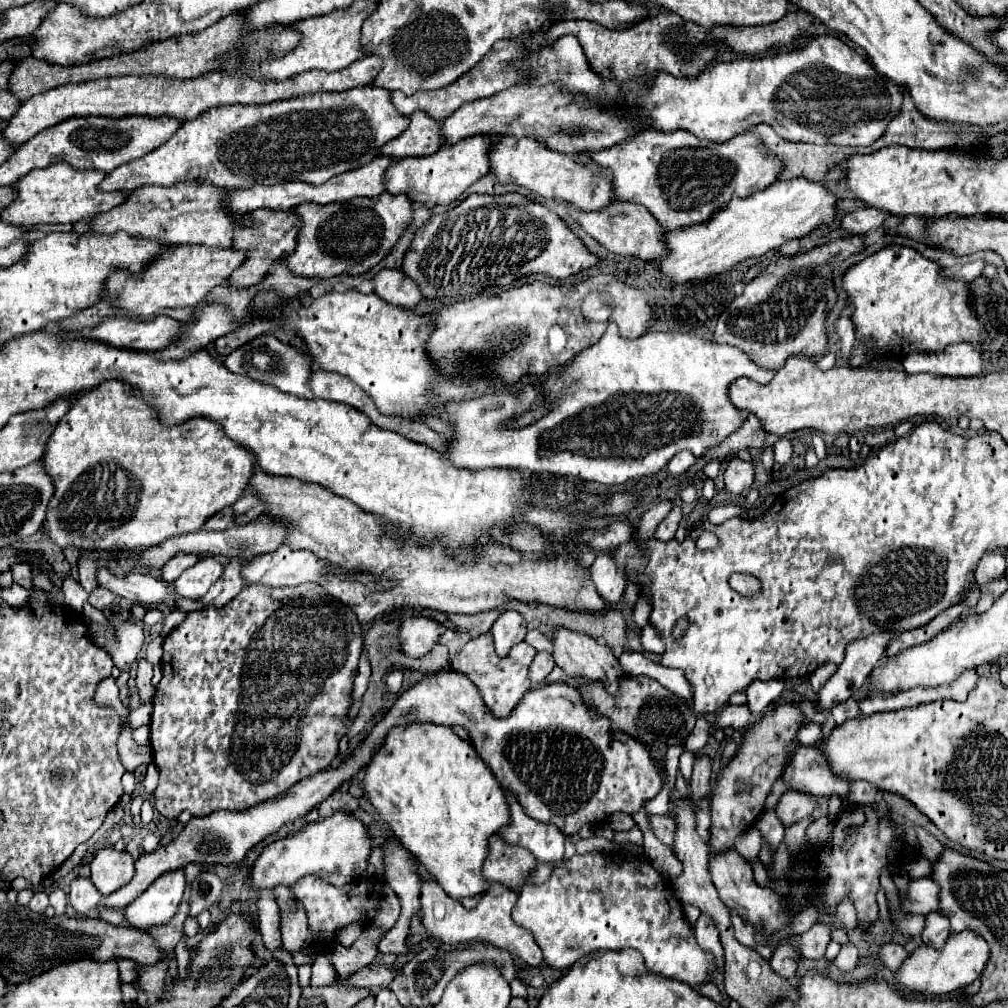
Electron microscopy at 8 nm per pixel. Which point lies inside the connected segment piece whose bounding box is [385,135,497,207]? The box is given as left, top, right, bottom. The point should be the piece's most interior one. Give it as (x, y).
(438, 179)

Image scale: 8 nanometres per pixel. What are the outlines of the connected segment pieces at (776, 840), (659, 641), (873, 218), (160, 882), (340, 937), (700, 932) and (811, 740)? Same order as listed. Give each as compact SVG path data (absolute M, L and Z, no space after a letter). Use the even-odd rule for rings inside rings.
M779 779L775 785L773 785L773 791L771 795L767 797L767 803L765 803L765 811L763 815L759 817L759 821L755 823L755 827L761 831L761 837L767 839L769 845L775 845L775 849L779 847L781 839L783 839L783 833L785 833L785 827L783 823L779 823L779 817L775 815L775 805L777 805L777 799L779 795L783 795L787 791L787 783L783 779Z
M647 623L647 625L643 627L641 643L643 643L643 649L645 649L645 651L657 653L657 655L661 655L661 653L665 651L665 641L663 641L663 637L659 635L659 631L655 631L655 627L653 627L651 623Z
M867 207L867 209L857 209L853 213L847 213L841 221L841 227L847 231L847 233L853 233L853 235L865 235L873 229L879 229L885 219L891 217L887 215L885 211L875 211L873 207Z
M185 869L157 877L131 905L123 909L125 923L137 929L151 929L169 923L185 893Z
M359 923L347 925L345 929L337 931L337 941L339 941L343 947L351 947L351 945L357 941L357 937L361 935L361 931L363 931L363 927L361 927Z
M701 913L701 917L697 919L695 937L697 937L699 947L703 947L703 949L707 949L715 955L717 967L723 967L723 947L721 947L721 941L719 941L719 931L717 931L717 927L715 927L715 923L709 915Z
M807 723L807 725L803 725L803 727L799 729L797 737L799 737L799 743L811 745L811 747L815 747L815 745L819 745L819 743L823 741L823 733L821 733L821 727L819 727L817 723Z

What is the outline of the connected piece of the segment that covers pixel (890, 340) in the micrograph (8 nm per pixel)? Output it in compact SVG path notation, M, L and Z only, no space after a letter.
M893 245L881 249L875 255L865 257L861 263L853 265L843 275L843 287L849 293L849 303L855 305L851 319L855 321L857 327L857 339L863 341L867 347L875 343L879 351L895 359L901 359L903 355L915 351L939 351L949 343L961 343L961 341L969 341L975 347L979 347L981 341L985 339L985 327L979 323L969 303L967 283L943 277L939 265L925 259L915 249Z

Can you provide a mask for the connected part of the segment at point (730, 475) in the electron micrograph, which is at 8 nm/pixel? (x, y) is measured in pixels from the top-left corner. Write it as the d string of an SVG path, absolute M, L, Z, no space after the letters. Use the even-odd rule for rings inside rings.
M739 457L731 459L725 469L725 487L731 493L747 493L749 487L753 485L755 477L755 463L753 461L743 461Z

